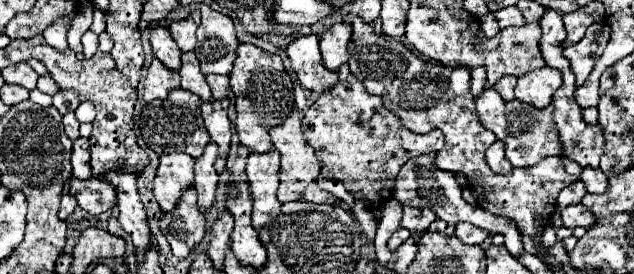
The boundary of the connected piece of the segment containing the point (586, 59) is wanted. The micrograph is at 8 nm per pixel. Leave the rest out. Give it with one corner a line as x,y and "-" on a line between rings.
594,24
588,28
588,34
578,44
564,48
564,56
570,60
570,68
576,74
576,86
582,86
584,80
590,76
606,44
608,44
608,30
604,30
604,24

